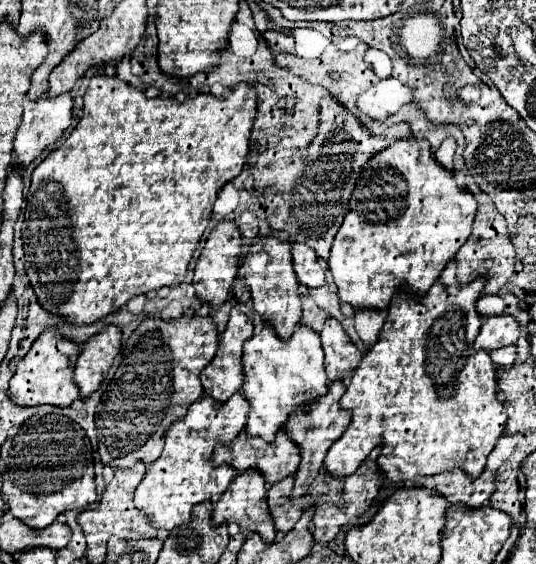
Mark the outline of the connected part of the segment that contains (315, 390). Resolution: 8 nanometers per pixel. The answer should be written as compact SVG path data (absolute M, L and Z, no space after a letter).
M265 324L265 330L243 346L243 370L245 382L241 390L249 402L245 434L249 438L259 436L265 442L273 442L277 432L285 428L289 416L319 396L325 396L329 386L323 368L321 340L307 326L299 326L299 330L295 330L295 334L285 342L275 336L275 330L269 324Z

